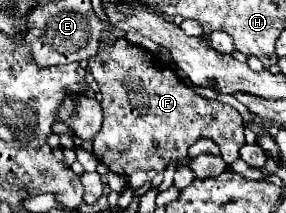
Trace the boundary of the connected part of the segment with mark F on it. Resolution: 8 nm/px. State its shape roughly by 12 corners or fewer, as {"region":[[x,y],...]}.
{"region":[[103,30],[93,154],[127,178],[201,138],[227,164],[241,114]]}

